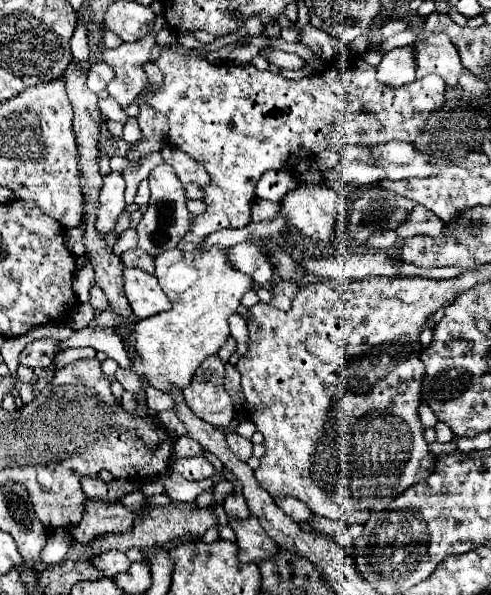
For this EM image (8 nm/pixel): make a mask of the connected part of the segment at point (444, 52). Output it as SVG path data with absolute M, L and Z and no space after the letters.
M446 33L430 35L426 41L416 39L414 61L416 61L416 77L424 77L428 73L436 73L444 79L446 87L454 87L458 83L458 75L464 69L460 63L460 55Z

